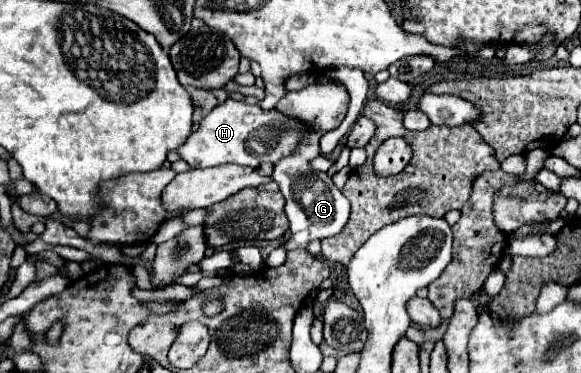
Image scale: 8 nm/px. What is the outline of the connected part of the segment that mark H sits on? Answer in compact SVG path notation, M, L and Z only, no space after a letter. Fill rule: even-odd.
M227 98L223 104L217 104L199 124L187 142L179 148L179 156L191 168L209 168L219 164L241 164L257 168L265 160L277 164L281 158L291 156L303 138L303 128L309 128L305 122L285 116L279 110L263 110L261 106L253 106L247 102L237 102ZM249 138L249 148L247 148Z

